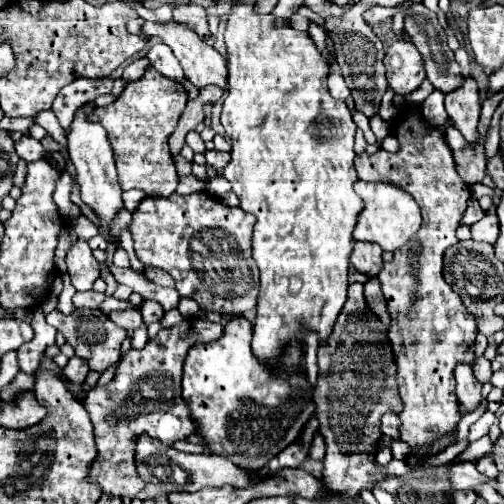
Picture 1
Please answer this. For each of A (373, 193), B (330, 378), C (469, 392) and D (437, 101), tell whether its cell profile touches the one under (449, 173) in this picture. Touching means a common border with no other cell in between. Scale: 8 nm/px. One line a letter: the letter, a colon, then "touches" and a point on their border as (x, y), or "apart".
A: touches (404, 192)
B: touches (396, 369)
C: touches (454, 381)
D: touches (430, 123)

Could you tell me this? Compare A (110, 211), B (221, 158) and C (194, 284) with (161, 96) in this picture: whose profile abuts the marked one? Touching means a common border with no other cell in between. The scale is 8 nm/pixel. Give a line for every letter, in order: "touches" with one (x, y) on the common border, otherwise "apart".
A: touches (110, 144)
B: apart
C: touches (160, 196)

